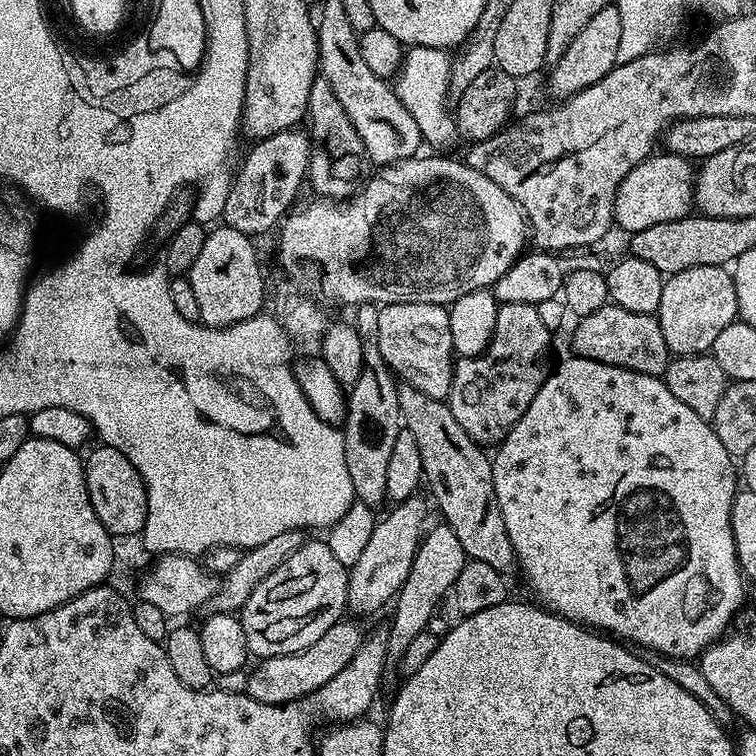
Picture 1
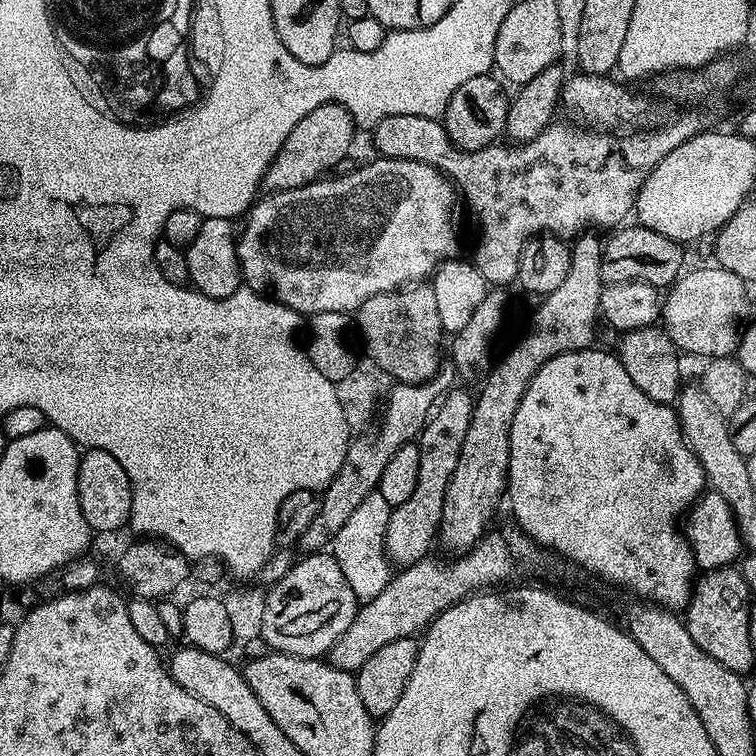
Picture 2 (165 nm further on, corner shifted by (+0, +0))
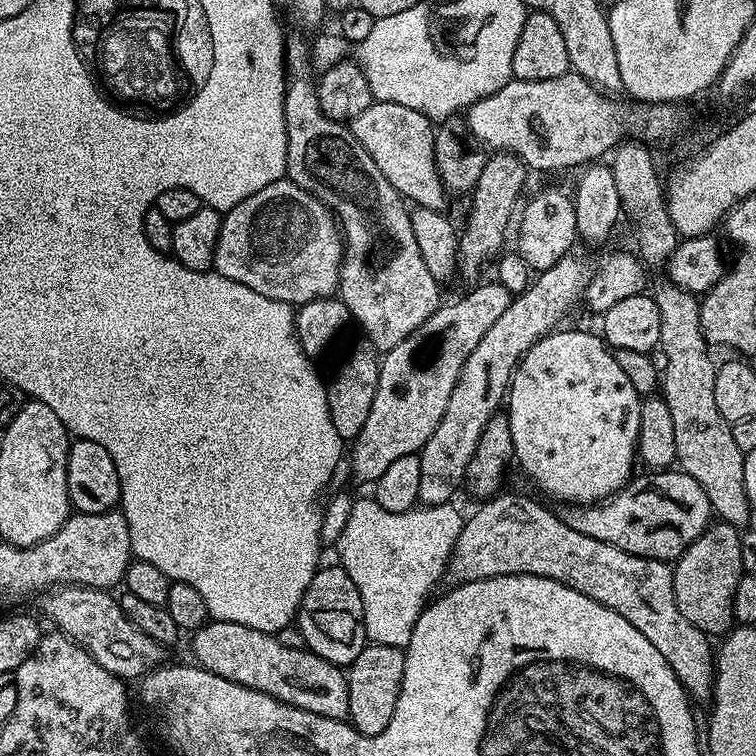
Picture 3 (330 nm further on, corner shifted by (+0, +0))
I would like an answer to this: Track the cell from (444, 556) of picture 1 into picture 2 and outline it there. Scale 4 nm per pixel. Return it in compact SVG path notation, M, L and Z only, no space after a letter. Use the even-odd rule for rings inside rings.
M589 230L571 241L570 270L566 279L555 290L550 290L542 304L531 313L532 321L524 337L501 360L499 357L493 363L486 376L488 381L481 386L480 393L475 393L470 430L466 430L466 438L462 438L458 466L454 466L454 474L450 474L446 502L442 502L438 540L452 551L449 553L469 552L493 523L492 515L505 499L510 466L510 426L514 426L518 402L522 402L522 394L526 394L526 386L530 386L534 374L538 374L550 358L558 358L558 354L577 352L597 343L596 320L598 324L605 282L602 278L604 245L601 237L596 236L599 235Z

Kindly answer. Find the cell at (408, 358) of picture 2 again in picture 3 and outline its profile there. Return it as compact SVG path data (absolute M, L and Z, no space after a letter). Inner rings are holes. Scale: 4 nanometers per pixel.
M300 36L287 37L286 72L291 77L284 90L287 179L317 196L335 216L344 237L339 299L344 301L351 319L355 323L357 320L368 335L367 343L381 353L389 352L440 307L441 285L422 262L405 201L390 186L386 174L374 166L374 158L366 154L351 127L332 120L322 110L316 84L308 77L314 72L310 44Z

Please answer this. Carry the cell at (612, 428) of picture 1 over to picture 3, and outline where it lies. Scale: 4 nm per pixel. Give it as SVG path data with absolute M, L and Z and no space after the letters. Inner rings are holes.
M557 330L550 332L536 343L536 345L520 357L515 372L512 374L512 382L508 385L506 397L506 415L510 422L510 438L512 439L512 451L515 463L520 463L520 468L545 492L548 496L560 500L564 504L594 504L598 500L612 496L620 488L623 488L629 480L633 479L632 463L637 463L636 443L638 442L638 430L640 429L640 409L642 398L630 386L630 378L626 378L622 366L618 366L615 355L610 351L609 345L599 335L592 332L563 332Z

